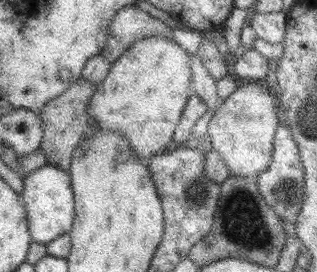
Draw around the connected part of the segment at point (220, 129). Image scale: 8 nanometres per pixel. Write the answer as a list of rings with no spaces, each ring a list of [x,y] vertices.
[[[248,81],[217,104],[207,123],[207,140],[228,168],[230,176],[254,179],[270,163],[273,137],[280,123],[277,99],[263,82]]]

